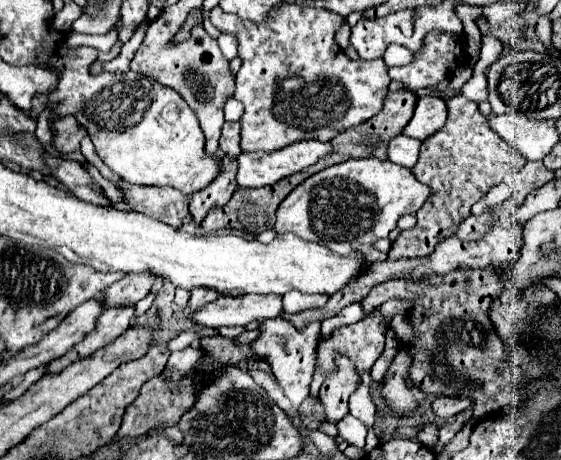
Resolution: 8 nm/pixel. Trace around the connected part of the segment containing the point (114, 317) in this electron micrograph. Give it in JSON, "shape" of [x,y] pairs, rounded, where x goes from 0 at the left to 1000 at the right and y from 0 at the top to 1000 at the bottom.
{"shape":[[[207,665],[207,670],[185,674],[168,722],[160,722],[143,748],[128,752],[111,778],[93,783],[86,791],[86,813],[107,809],[111,800],[125,796],[128,787],[146,783],[146,778],[160,774],[164,765],[171,765],[175,757],[196,748],[207,730],[214,730],[214,722],[221,722],[232,709],[235,687],[239,687],[239,665]]]}

